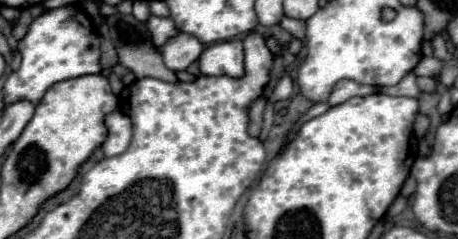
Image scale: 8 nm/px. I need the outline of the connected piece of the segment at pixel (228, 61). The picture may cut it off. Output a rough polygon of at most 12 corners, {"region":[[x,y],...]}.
{"region":[[239,39],[209,45],[203,75],[243,75]]}

